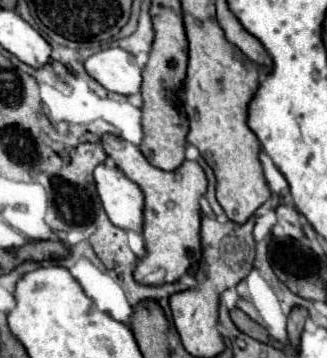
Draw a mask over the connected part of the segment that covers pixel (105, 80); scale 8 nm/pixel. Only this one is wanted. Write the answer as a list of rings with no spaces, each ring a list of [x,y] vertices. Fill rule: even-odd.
[[[106,48],[86,60],[86,72],[98,80],[106,90],[132,96],[140,94],[142,68],[134,56],[122,48]]]

